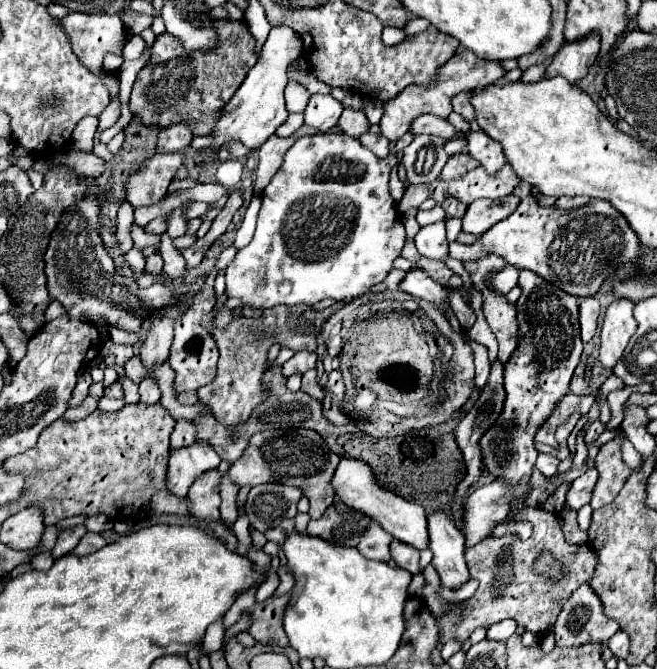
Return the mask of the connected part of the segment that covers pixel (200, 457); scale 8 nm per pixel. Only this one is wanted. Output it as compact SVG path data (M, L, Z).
M194 443L188 449L170 453L166 471L166 489L180 499L186 499L190 485L206 471L220 465L220 455L208 443Z

